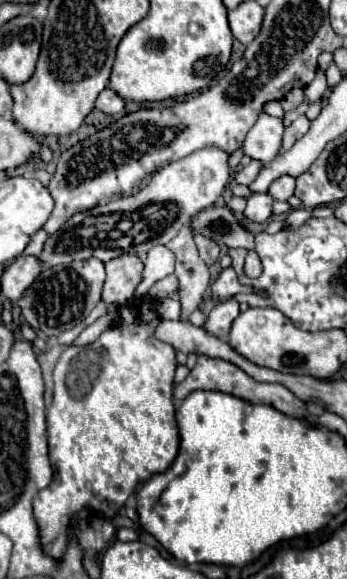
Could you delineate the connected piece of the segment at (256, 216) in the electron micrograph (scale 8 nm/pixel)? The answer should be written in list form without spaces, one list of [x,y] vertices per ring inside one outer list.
[[[255,193],[247,199],[247,207],[243,215],[253,223],[263,223],[271,217],[271,205],[273,205],[273,199],[269,197],[269,193]]]

